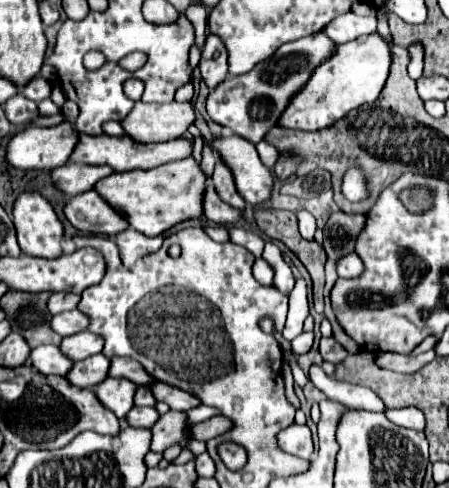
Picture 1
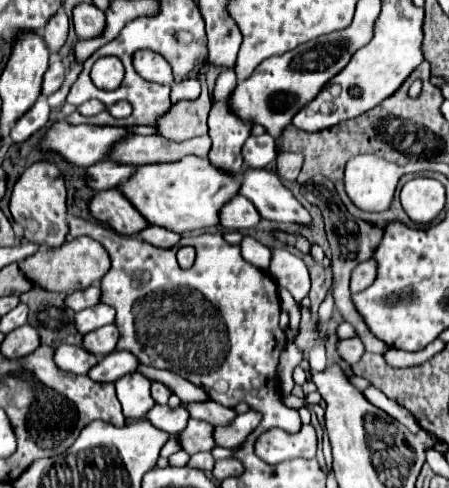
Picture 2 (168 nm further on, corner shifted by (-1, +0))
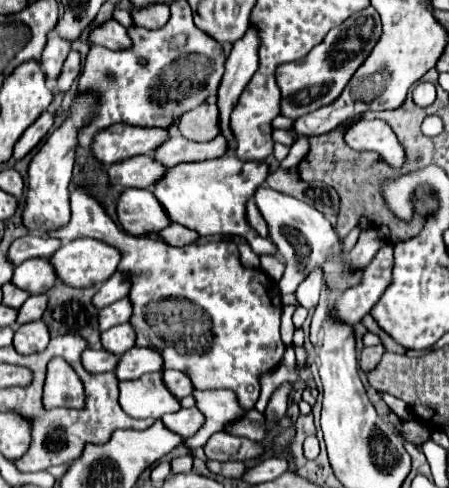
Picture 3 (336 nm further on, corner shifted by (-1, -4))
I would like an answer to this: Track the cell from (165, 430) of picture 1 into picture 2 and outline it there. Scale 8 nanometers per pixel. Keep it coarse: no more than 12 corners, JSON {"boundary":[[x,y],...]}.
{"boundary":[[189,418],[177,440],[187,454],[215,446],[213,426]]}

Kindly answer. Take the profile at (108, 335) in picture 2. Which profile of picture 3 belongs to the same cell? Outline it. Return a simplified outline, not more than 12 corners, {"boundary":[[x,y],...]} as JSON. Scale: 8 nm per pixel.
{"boundary":[[131,324],[103,332],[105,350],[121,356],[135,346]]}

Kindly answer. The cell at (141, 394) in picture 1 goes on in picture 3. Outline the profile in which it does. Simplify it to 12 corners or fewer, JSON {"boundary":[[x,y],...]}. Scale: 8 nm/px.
{"boundary":[[165,370],[163,380],[169,392],[185,398],[193,382],[181,370]]}

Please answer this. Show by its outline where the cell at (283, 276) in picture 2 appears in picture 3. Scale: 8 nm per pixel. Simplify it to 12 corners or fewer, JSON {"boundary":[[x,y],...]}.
{"boundary":[[235,154],[177,164],[153,194],[201,236],[275,254],[245,206],[267,162]]}

